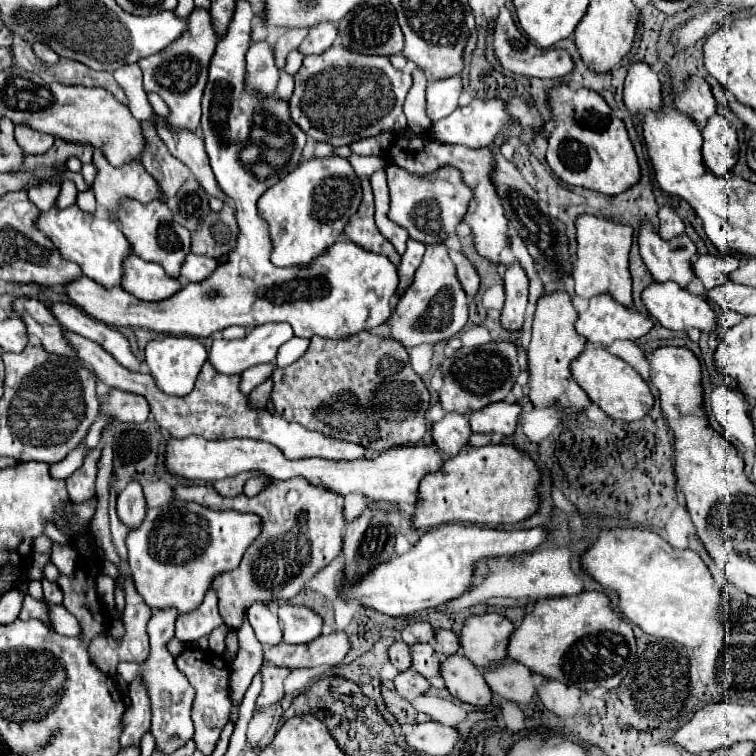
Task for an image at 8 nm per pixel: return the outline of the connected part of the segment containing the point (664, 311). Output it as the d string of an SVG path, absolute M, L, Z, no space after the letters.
M652 280L646 286L646 290L642 292L642 302L644 302L646 310L650 312L650 316L656 318L662 326L666 326L670 330L676 330L676 332L686 332L690 328L716 330L716 314L714 314L712 306L708 304L708 300L692 294L688 288L676 286L676 282L656 282L656 280Z

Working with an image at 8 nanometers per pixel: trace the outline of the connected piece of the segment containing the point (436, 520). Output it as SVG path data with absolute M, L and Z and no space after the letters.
M488 444L482 448L466 446L458 456L448 458L440 472L426 474L420 482L420 502L418 510L412 518L416 528L432 528L446 522L470 522L470 524L516 524L526 520L540 508L538 486L542 480L542 472L530 454L512 444Z

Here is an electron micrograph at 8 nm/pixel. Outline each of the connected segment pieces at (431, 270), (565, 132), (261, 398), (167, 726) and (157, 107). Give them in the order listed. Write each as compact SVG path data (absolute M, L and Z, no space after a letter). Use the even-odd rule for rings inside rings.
M444 243L426 246L426 254L414 274L414 282L400 298L390 320L390 338L400 340L406 348L448 340L462 330L468 320L468 296L464 294L460 280L456 278L456 266L450 260Z
M558 86L550 92L550 102L556 128L548 140L546 160L564 184L616 196L640 182L640 166L628 130L602 96L586 88L570 90L568 86Z
M268 378L264 384L260 384L260 386L248 396L248 406L264 410L266 404L268 404L268 400L270 400L270 392L272 392L272 378Z
M154 610L152 618L148 622L148 636L150 636L150 658L144 664L134 664L134 662L121 661L117 665L117 672L125 680L125 677L142 674L150 700L152 700L152 734L156 738L156 748L160 752L174 752L176 748L184 746L194 734L194 726L190 720L190 710L192 710L192 700L194 700L194 688L188 684L186 676L176 668L174 658L166 650L166 642L174 638L174 622L176 622L178 612L176 610Z
M156 93L147 94L148 100L154 109L154 112L162 117L167 117L169 115L169 109L166 103L158 96Z

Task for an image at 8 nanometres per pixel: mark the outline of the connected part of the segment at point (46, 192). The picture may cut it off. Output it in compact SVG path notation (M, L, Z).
M40 182L28 190L30 202L34 202L40 210L48 210L60 194L60 182Z

